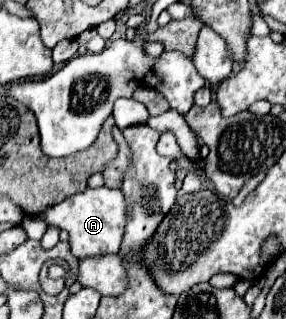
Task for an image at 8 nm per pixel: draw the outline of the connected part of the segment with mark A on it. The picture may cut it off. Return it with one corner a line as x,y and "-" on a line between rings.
87,187
83,193
77,193
69,199
65,199
59,205
49,207
41,219
45,223
51,223
59,229
65,229
69,233
69,245
71,253
77,259
85,257
101,257
109,253
117,253
125,235
125,225
127,225
127,203
125,197
119,189
91,189

